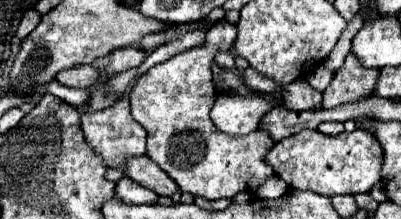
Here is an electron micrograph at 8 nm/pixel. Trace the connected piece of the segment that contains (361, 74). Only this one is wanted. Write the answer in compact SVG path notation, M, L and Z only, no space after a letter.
M347 56L343 68L333 76L331 84L323 92L321 108L335 108L345 102L361 100L373 94L375 80L379 76L379 70L373 68L359 68L359 62L355 56Z

